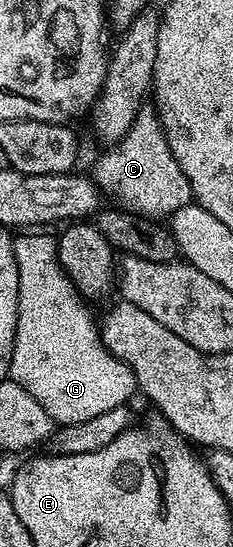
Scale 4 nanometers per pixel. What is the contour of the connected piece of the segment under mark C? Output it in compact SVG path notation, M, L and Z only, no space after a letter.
M149 109L139 110L125 136L95 160L92 181L103 195L111 194L118 201L115 203L149 218L166 220L175 211L191 205L194 193L188 176L184 176L176 156L172 156L172 148L168 148L162 121Z

